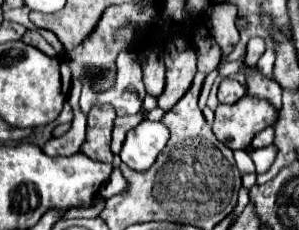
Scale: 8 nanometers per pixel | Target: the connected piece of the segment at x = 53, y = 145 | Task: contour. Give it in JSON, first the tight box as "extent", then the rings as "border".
{"extent":[44,101,87,157],"border":[[[76,101],[71,104],[74,111],[74,118],[70,131],[62,137],[52,137],[46,145],[44,145],[44,153],[50,157],[70,157],[76,155],[82,147],[86,137],[87,115],[83,114]]]}

